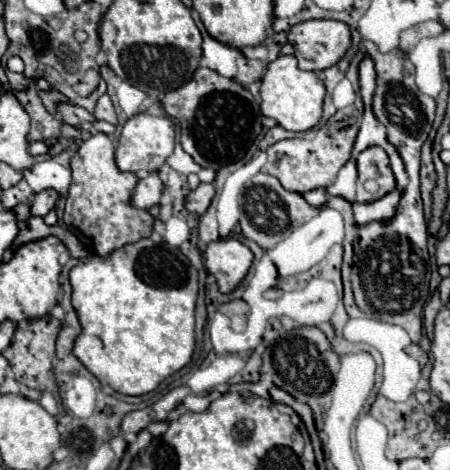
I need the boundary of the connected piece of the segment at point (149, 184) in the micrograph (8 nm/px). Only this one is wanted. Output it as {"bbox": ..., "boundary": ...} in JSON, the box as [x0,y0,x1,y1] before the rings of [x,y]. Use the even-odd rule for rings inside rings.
{"bbox":[130,172,162,208],"boundary":[[[156,172],[148,174],[146,178],[138,180],[134,192],[132,192],[132,200],[130,204],[134,208],[150,208],[150,206],[156,206],[160,202],[160,194],[162,194],[162,180],[158,178]]]}

